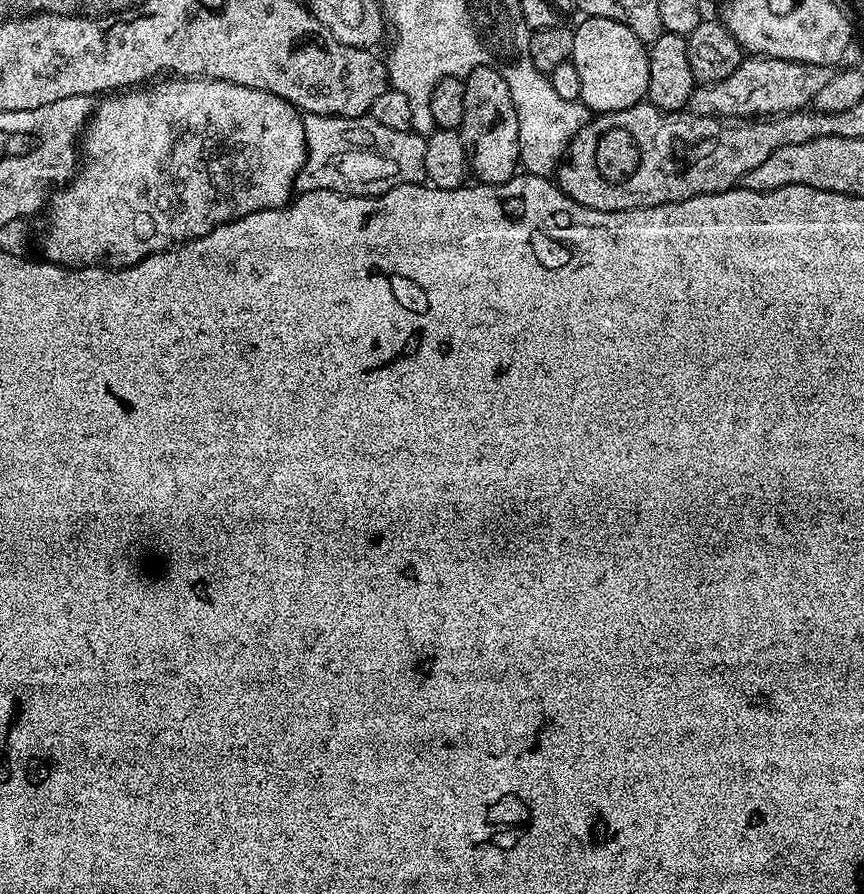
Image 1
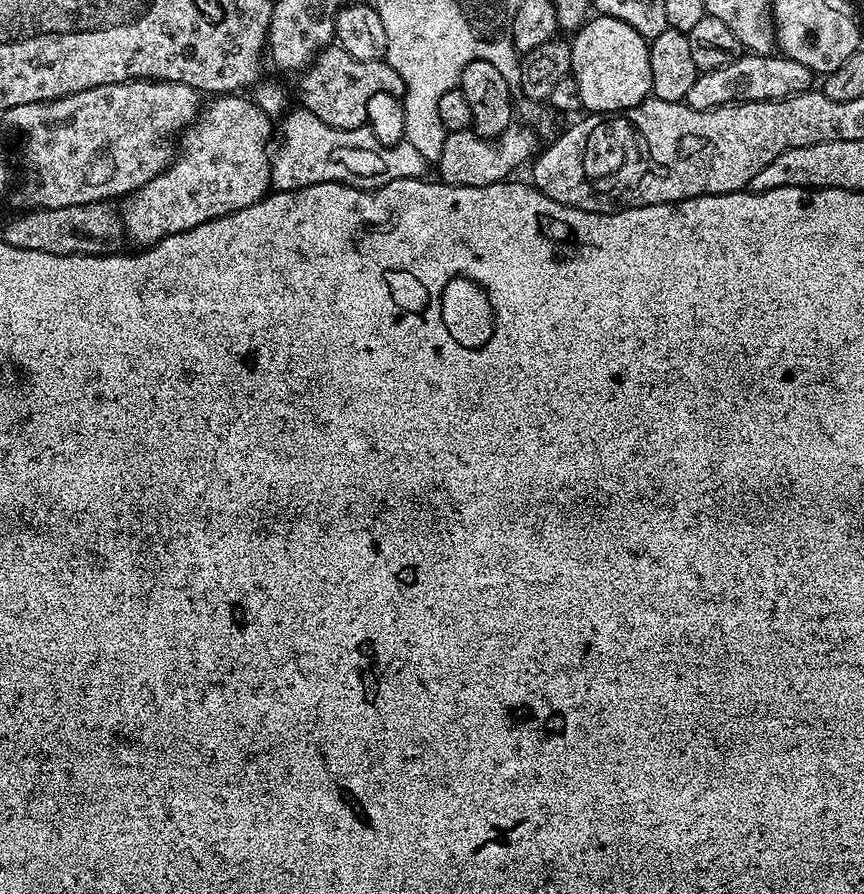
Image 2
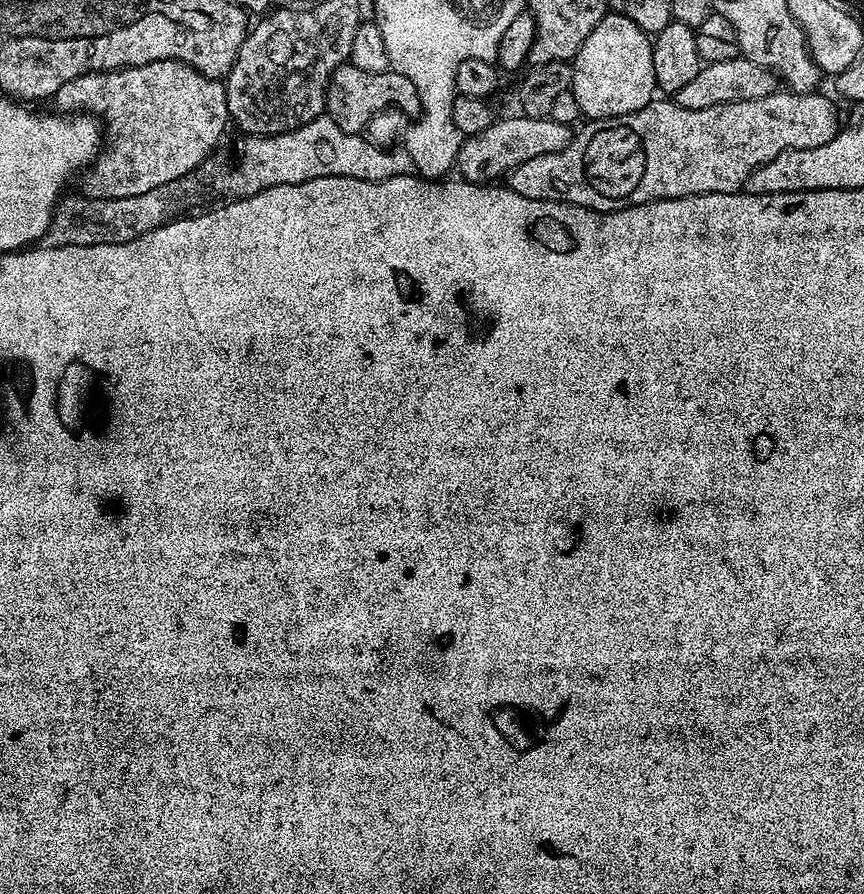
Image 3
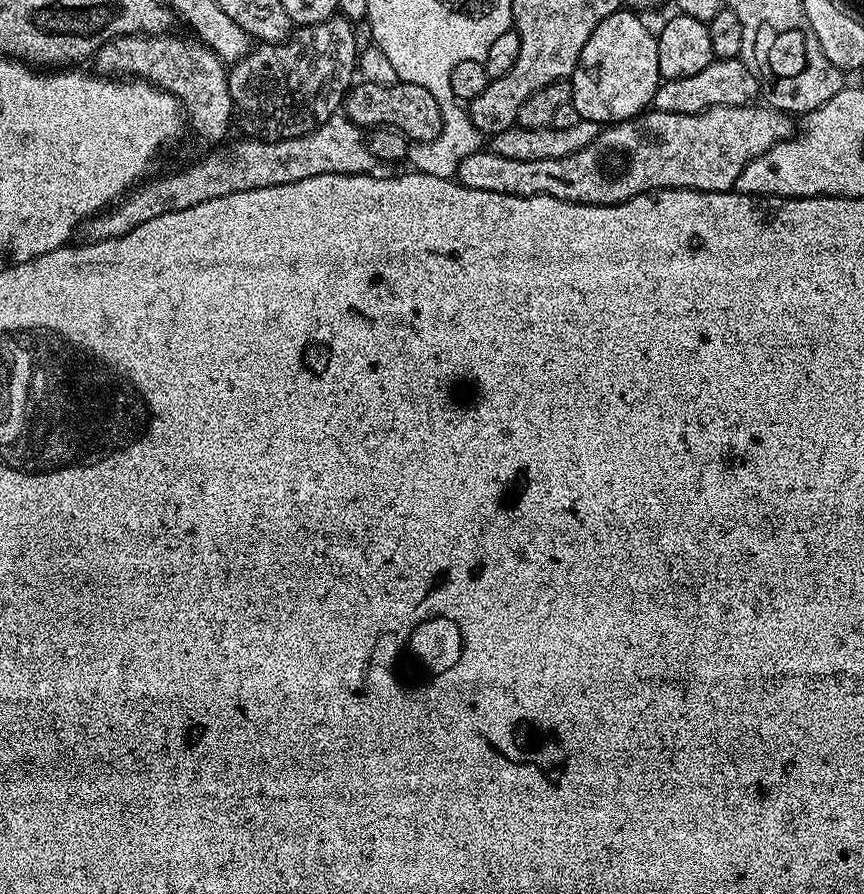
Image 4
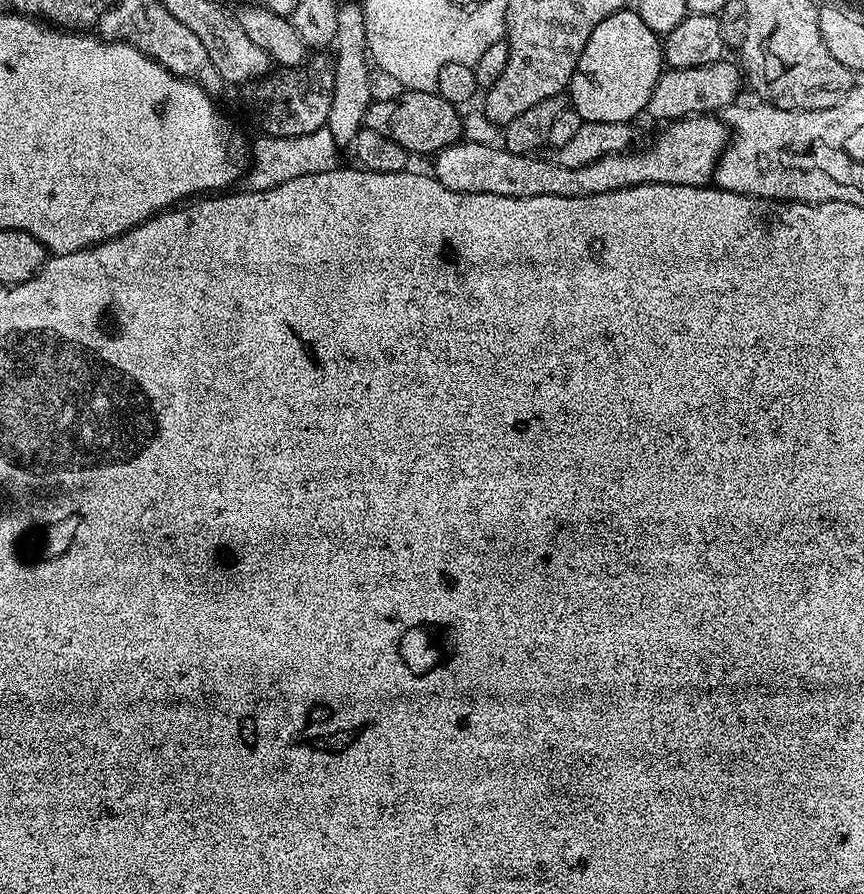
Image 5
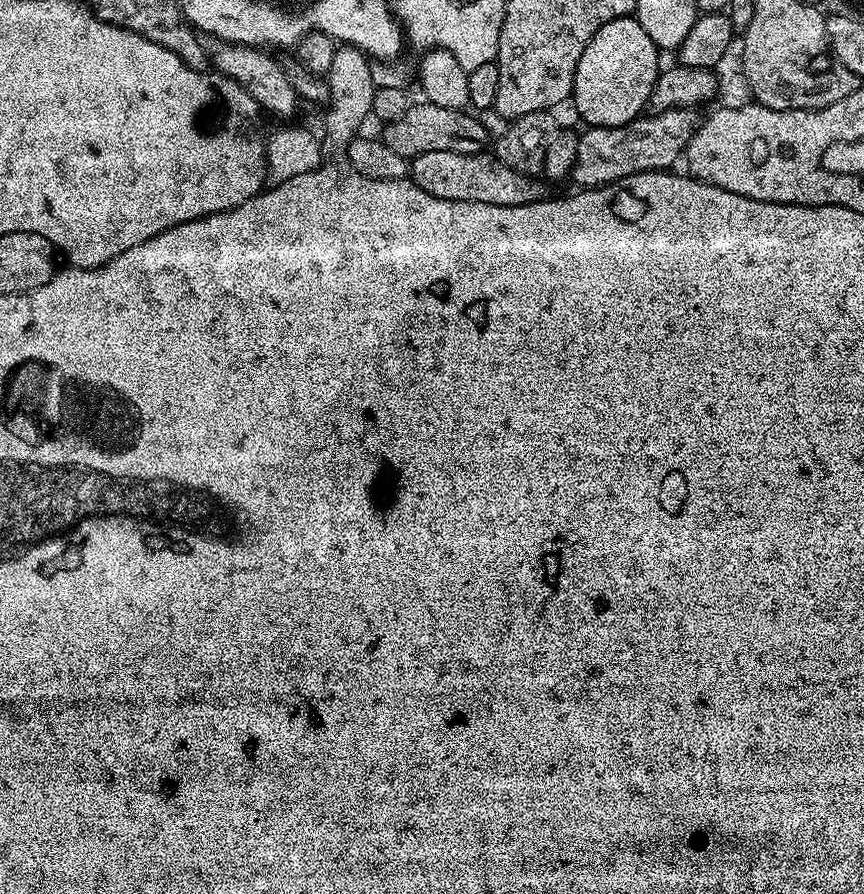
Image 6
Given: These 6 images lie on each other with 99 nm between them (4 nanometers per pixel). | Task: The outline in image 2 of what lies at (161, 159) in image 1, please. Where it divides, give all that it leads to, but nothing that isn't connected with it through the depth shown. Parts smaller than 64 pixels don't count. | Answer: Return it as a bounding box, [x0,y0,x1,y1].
[118,94,274,245]

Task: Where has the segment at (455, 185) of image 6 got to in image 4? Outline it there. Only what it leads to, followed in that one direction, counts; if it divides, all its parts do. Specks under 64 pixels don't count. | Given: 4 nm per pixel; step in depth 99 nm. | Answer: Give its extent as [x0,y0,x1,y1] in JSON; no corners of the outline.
[455,106,793,204]

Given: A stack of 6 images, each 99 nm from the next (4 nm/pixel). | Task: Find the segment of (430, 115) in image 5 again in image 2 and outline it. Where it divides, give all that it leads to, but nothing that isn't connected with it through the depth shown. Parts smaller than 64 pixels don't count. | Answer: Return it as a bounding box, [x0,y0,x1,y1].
[299,46,404,130]

